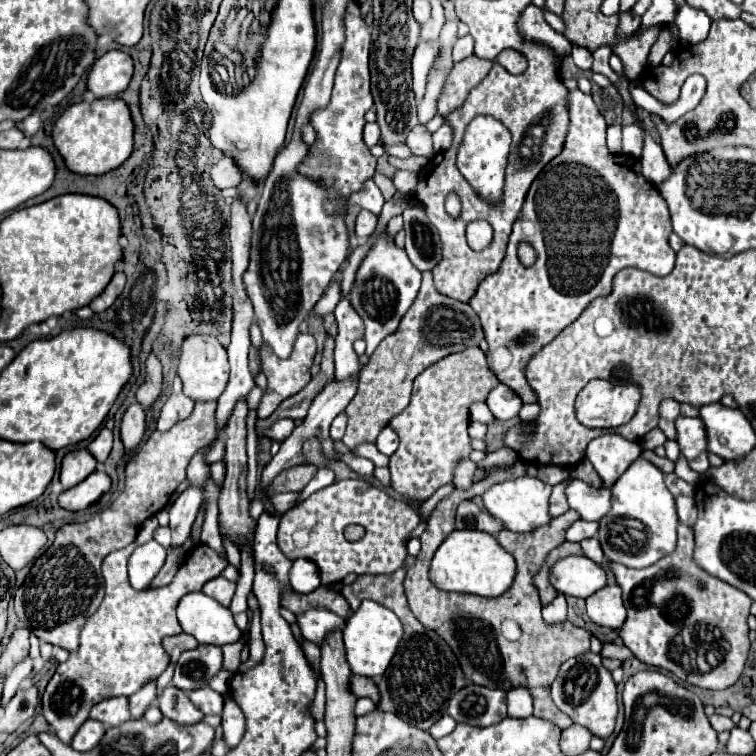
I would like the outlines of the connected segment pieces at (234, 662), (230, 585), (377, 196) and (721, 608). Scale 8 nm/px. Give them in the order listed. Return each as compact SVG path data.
M242 634L238 642L222 646L222 650L224 650L224 668L228 672L236 672L238 670L238 666L240 666L240 652L246 646L246 640L248 640L246 634Z
M218 576L218 578L212 578L212 580L202 588L202 592L208 594L210 598L218 600L220 604L228 606L230 600L232 600L232 596L234 596L234 588L236 588L234 582L226 580L224 576Z
M370 178L362 184L362 188L358 192L354 192L350 196L350 202L356 202L361 209L370 210L374 214L380 214L382 204L384 204L384 196L380 192L380 188L376 186L376 182Z
M680 524L678 546L670 556L640 570L610 564L628 610L620 636L640 662L664 668L700 688L724 690L740 678L746 664L750 650L746 618L752 600L738 588L700 572L692 560L692 548L694 534Z

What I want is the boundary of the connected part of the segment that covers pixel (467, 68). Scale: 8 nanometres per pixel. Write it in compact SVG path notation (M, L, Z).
M474 54L454 64L448 76L448 88L444 88L444 96L440 96L438 112L442 116L448 116L456 108L460 108L466 102L470 90L484 80L493 64L494 62L478 58Z

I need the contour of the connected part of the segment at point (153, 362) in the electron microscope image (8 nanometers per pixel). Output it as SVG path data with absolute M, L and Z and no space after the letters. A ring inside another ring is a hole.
M150 354L146 360L146 382L138 388L136 400L148 410L158 400L160 392L162 392L162 364L154 354Z

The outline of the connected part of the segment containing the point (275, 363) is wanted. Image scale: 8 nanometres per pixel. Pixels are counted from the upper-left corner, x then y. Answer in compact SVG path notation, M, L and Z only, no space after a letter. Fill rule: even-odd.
M300 334L296 338L292 356L286 360L276 358L266 344L262 346L262 368L268 378L268 392L258 406L258 418L268 418L282 400L298 394L310 382L314 354L316 342L310 334Z

